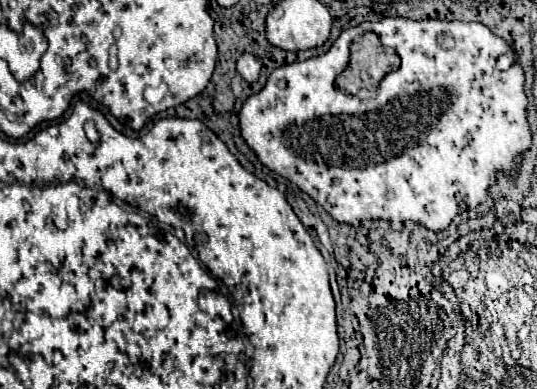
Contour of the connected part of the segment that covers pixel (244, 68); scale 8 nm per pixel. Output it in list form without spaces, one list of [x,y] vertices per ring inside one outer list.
[[[243,53],[243,55],[237,59],[237,73],[239,73],[245,81],[253,83],[253,81],[259,79],[261,65],[263,65],[263,63],[261,63],[259,57],[255,57],[255,55],[251,55],[251,53]]]

